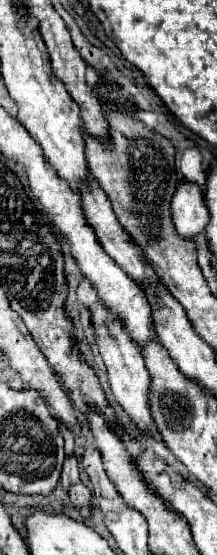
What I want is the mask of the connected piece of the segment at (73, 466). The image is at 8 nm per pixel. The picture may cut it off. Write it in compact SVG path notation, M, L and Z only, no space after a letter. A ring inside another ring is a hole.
M70 454L70 456L66 456L66 462L64 462L64 468L62 468L62 484L64 484L64 488L68 490L70 488L70 484L74 484L74 482L78 482L80 478L78 478L78 460L76 460L76 454Z

